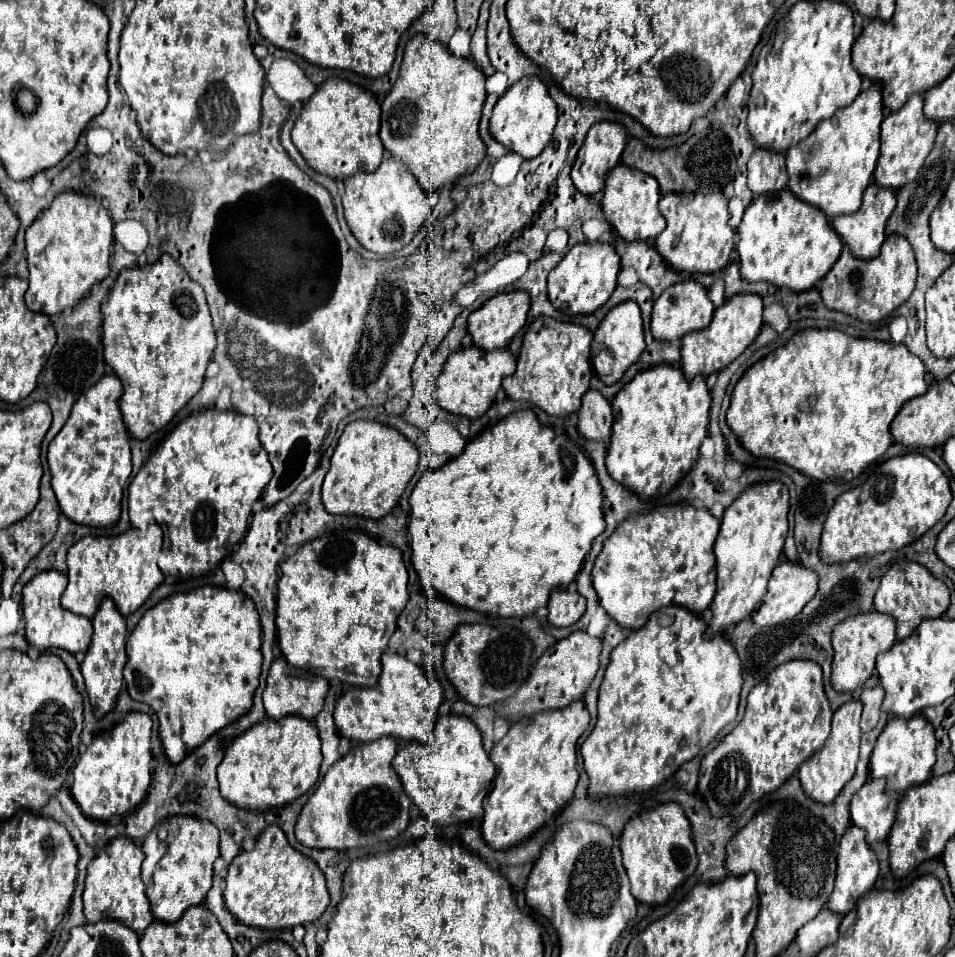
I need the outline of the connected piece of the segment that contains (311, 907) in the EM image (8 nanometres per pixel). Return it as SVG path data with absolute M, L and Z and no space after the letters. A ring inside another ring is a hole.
M271 824L257 838L253 850L249 850L249 852L241 850L239 856L235 856L233 864L227 870L223 900L225 900L227 910L241 924L247 924L247 926L259 928L259 930L285 930L285 928L293 928L293 926L317 920L329 906L329 892L325 888L323 872L319 868L315 868L315 862L311 858L303 856L301 852L297 852L295 848L291 848L285 832L277 824Z

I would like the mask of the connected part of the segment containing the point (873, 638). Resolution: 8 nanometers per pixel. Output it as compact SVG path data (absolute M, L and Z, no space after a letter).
M867 612L843 620L833 632L833 666L831 666L831 686L837 692L853 692L861 688L875 668L875 656L887 652L895 644L895 620L887 614Z

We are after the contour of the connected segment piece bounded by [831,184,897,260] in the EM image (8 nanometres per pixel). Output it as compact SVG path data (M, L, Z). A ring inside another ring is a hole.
M869 184L865 194L863 194L861 208L857 212L849 214L849 216L835 216L831 220L831 226L855 258L861 258L861 260L875 258L875 256L879 256L879 248L885 240L885 224L887 224L891 212L895 210L895 204L897 202L895 202L895 192L893 190L879 188L879 184Z

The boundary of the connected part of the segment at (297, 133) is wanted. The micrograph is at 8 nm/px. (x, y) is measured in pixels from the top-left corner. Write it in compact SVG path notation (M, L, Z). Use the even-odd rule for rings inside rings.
M329 78L303 106L293 128L293 144L319 174L343 180L355 172L375 172L385 152L379 138L379 118L381 106L367 90L343 78Z

